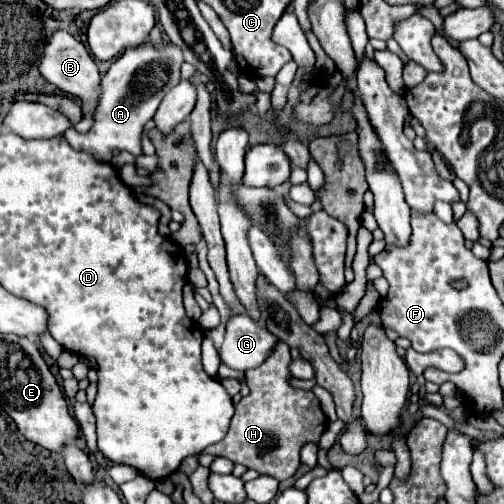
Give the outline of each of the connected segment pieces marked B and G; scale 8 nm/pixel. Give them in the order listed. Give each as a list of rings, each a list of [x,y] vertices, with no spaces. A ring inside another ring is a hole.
[[[55,31],[51,41],[45,45],[45,51],[43,51],[43,57],[39,63],[39,71],[49,83],[59,87],[63,93],[69,93],[69,95],[81,99],[81,107],[85,109],[85,117],[75,125],[75,129],[79,133],[87,133],[93,125],[93,111],[97,107],[99,85],[101,85],[101,73],[93,61],[93,55],[89,55],[85,45],[81,41],[77,41],[73,35],[69,35],[67,31]]]
[[[237,315],[229,319],[219,357],[225,365],[237,371],[247,371],[261,365],[279,341],[281,339],[277,339],[277,335],[259,327],[259,323],[249,315]]]

